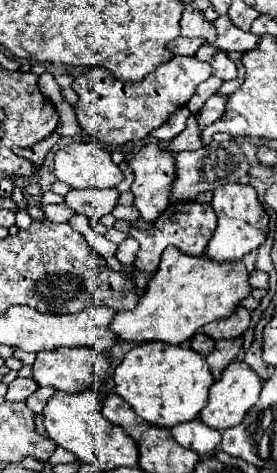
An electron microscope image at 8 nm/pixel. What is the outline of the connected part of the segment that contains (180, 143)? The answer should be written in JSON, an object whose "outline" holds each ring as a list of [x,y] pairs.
{"outline":[[[192,113],[188,117],[186,129],[170,143],[166,143],[166,149],[170,149],[170,153],[182,153],[182,151],[196,151],[200,147],[202,147],[202,139],[200,139],[200,127],[198,127],[198,113]]]}

